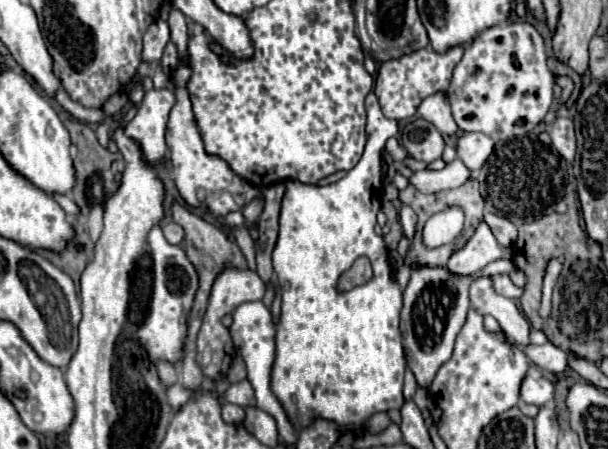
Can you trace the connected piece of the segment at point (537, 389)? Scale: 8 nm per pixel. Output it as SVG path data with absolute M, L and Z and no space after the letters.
M526 376L522 382L522 390L520 390L520 398L526 404L534 404L534 406L542 406L550 400L554 400L554 384L548 378L530 378Z

